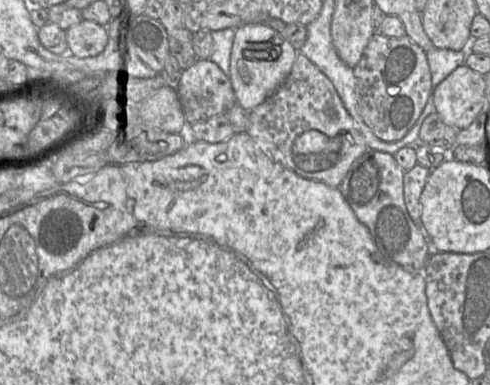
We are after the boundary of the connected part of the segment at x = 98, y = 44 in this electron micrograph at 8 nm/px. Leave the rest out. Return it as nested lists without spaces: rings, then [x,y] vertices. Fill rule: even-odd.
[[[83,19],[66,30],[66,40],[72,56],[94,57],[106,47],[108,34],[105,26]]]

